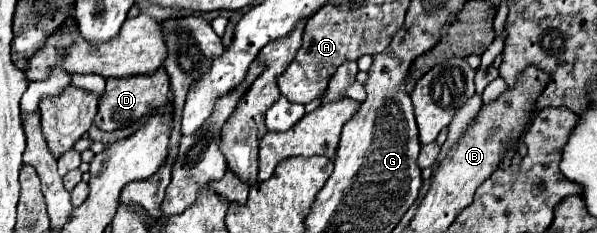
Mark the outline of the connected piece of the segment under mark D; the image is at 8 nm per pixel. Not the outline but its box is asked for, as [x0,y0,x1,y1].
[94,69,170,131]

